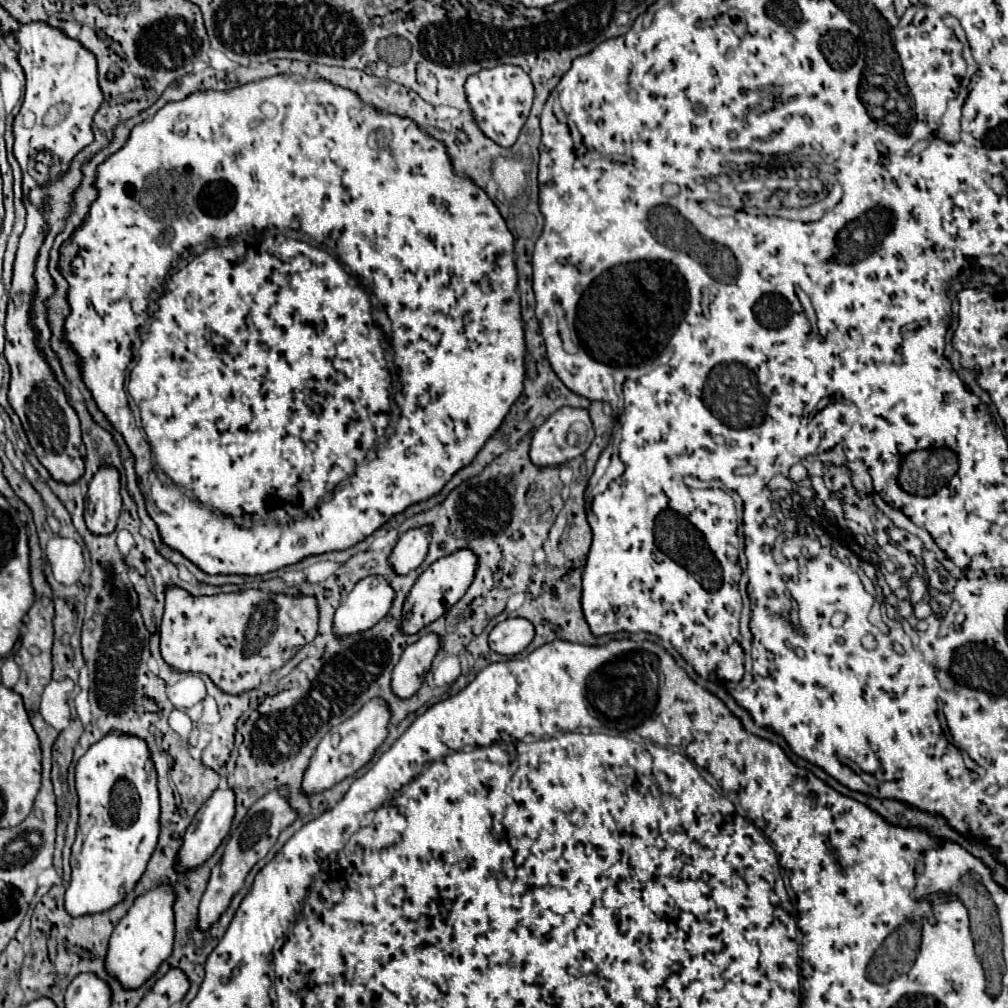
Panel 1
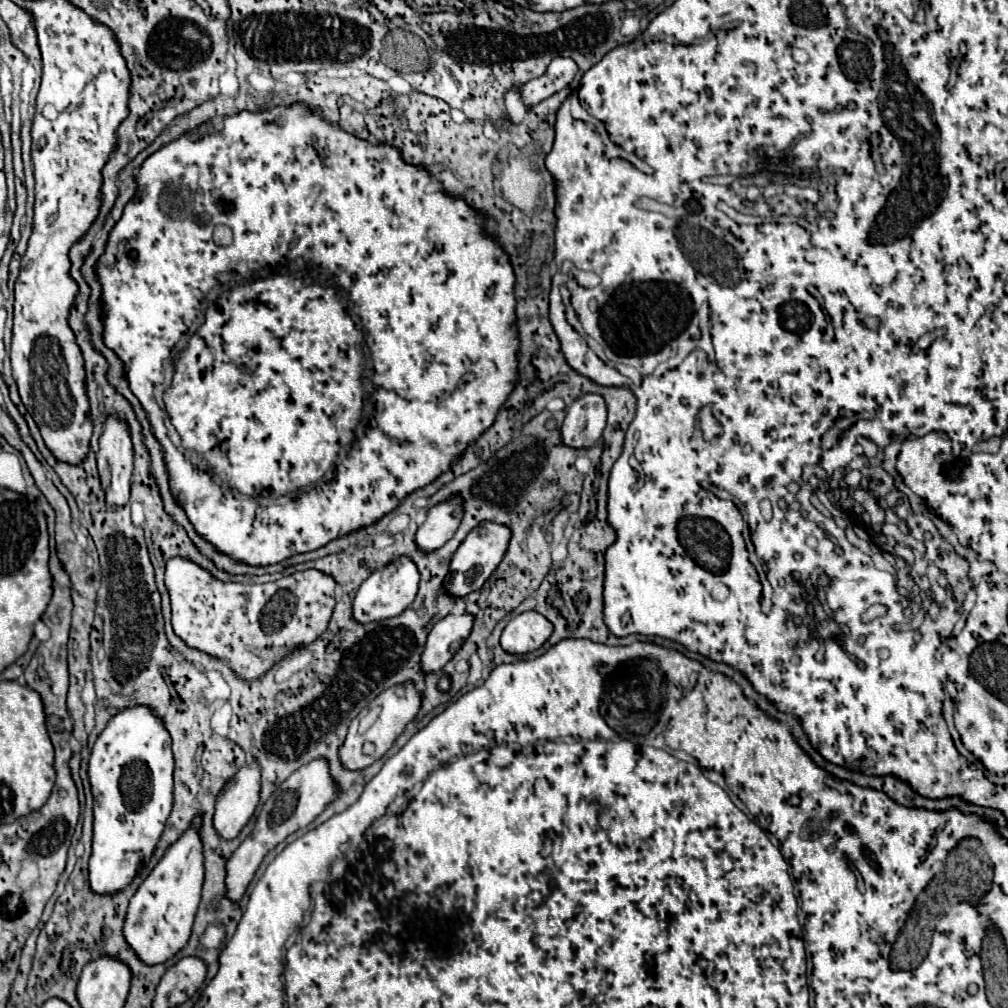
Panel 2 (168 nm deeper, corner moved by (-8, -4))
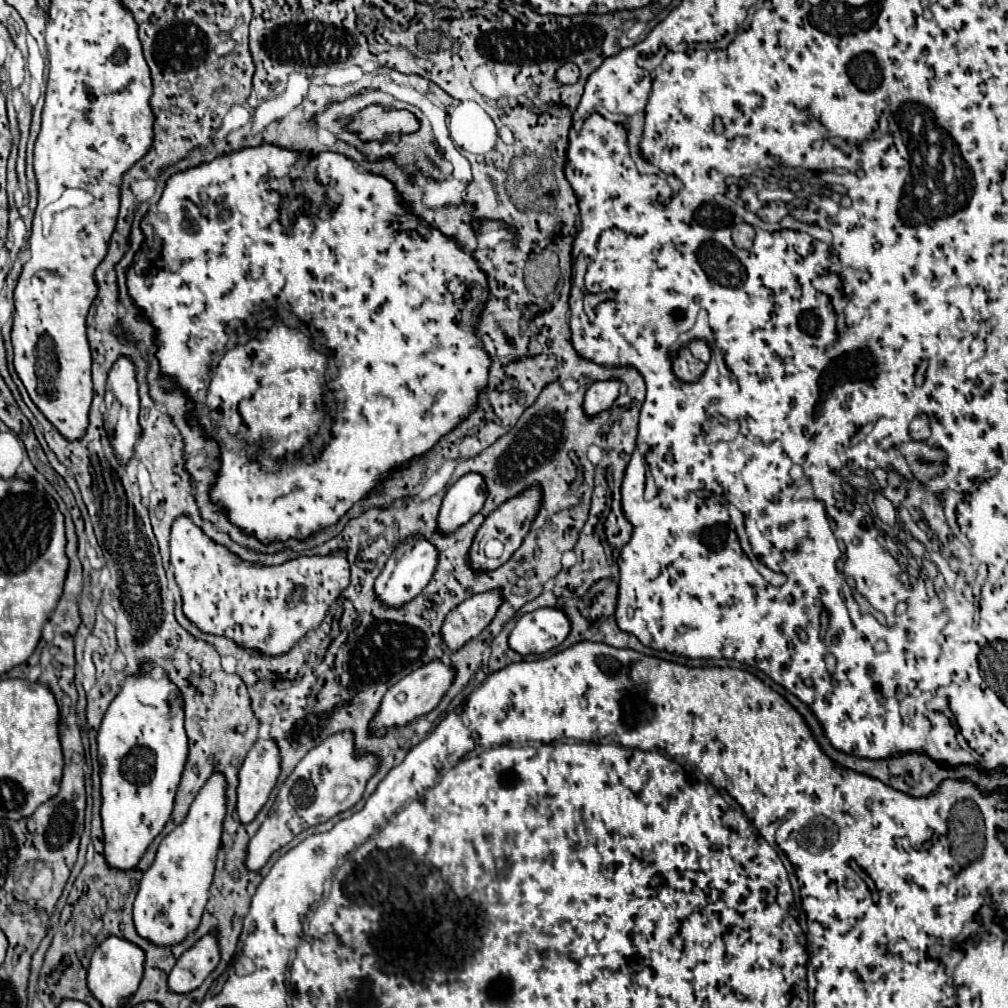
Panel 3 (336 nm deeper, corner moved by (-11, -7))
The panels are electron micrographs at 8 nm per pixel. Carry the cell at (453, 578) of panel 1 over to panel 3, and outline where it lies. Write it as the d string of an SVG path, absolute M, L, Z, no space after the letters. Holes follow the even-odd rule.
M535 486L535 488L525 490L521 496L511 498L509 502L501 504L493 514L489 514L489 516L485 518L485 522L479 526L479 530L477 530L475 538L473 538L471 550L469 550L469 566L471 566L471 570L475 570L475 572L491 572L491 570L503 566L503 564L513 556L513 552L521 546L523 538L527 536L529 526L531 526L531 522L533 522L533 518L535 518L535 512L537 512L537 508L539 508L539 502L541 502L541 490ZM493 538L503 544L503 554L501 554L499 558L487 558L485 552L483 552L485 544L487 544L489 540L493 540Z

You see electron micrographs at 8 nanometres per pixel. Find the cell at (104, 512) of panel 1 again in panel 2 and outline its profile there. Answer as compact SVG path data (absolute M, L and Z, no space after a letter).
M108 415L104 431L100 435L100 451L96 455L102 489L106 503L112 507L126 505L130 499L130 479L134 449L128 431L128 423L118 415Z

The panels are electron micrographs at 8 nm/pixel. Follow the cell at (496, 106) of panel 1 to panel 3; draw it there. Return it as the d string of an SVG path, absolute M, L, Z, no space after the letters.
M573 62L563 64L563 66L555 72L555 78L557 78L557 82L563 84L563 86L575 84L577 78L579 78L579 68L577 68L577 64L573 64Z

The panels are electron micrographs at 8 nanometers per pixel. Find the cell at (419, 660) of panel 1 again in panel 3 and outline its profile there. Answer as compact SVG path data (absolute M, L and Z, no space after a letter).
M497 590L475 594L453 608L441 626L441 640L449 652L457 652L471 638L481 634L481 630L493 620L501 596Z

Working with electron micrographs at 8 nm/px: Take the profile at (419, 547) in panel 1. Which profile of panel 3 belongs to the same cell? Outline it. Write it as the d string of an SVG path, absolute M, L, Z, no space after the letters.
M465 474L459 478L445 494L439 516L437 528L441 536L449 536L451 532L459 530L471 516L475 516L485 502L485 482L479 474Z

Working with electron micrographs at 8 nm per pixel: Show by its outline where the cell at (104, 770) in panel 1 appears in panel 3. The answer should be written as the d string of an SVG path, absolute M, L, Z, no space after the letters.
M143 664L141 676L127 676L121 692L111 702L99 734L97 734L97 760L101 766L101 820L103 820L103 844L105 860L111 868L131 870L141 860L155 836L161 834L173 812L175 792L181 780L181 772L187 760L187 734L183 728L183 698L175 684L167 678L153 680L149 676L151 666Z

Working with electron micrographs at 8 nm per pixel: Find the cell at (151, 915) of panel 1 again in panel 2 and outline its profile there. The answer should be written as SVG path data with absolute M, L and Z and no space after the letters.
M196 815L192 825L180 835L180 839L176 839L176 843L166 849L164 857L130 899L124 937L146 965L164 963L188 943L204 883L204 845L200 839L200 827L202 815Z

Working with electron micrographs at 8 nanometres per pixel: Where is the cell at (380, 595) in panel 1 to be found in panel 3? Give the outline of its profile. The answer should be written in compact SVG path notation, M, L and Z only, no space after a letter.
M413 536L401 542L387 560L379 578L375 580L375 594L379 596L379 602L387 604L389 608L401 608L407 602L411 602L429 584L435 572L435 564L437 564L437 550L421 536Z

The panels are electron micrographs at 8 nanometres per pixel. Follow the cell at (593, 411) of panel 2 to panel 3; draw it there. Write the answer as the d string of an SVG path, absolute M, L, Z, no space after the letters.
M595 382L583 400L583 412L587 416L597 416L605 412L619 396L619 382Z

